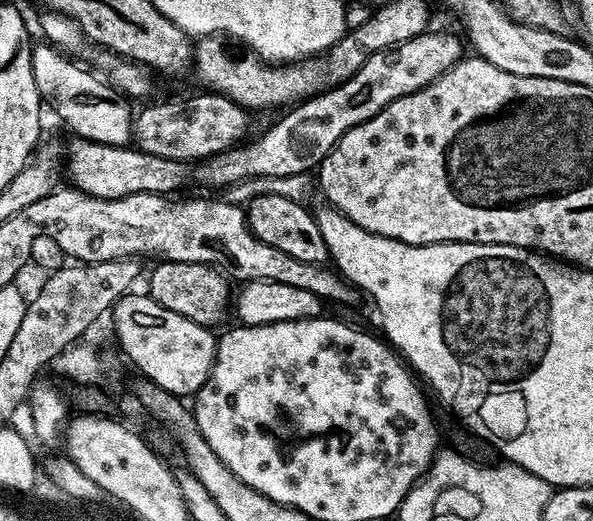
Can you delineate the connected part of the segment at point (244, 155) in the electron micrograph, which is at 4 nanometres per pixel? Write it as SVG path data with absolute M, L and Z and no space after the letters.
M425 32L414 36L414 40L406 40L398 44L393 50L374 52L354 76L347 78L342 84L331 86L323 93L315 94L312 98L305 98L297 102L295 106L285 109L284 114L261 138L253 137L243 144L237 144L231 150L223 150L221 154L211 154L208 158L199 159L191 166L187 162L170 160L166 156L150 156L139 148L128 146L107 146L97 142L73 141L74 144L66 150L66 174L72 177L71 185L81 190L83 194L89 194L95 198L121 198L127 194L162 194L165 196L175 195L175 190L180 190L193 178L204 186L213 186L217 192L225 188L245 182L248 178L281 178L282 176L294 176L295 174L308 174L315 171L329 152L358 124L370 120L370 116L378 116L386 104L398 100L402 96L413 94L426 84L438 80L455 62L465 57L466 46L452 34L432 34Z

